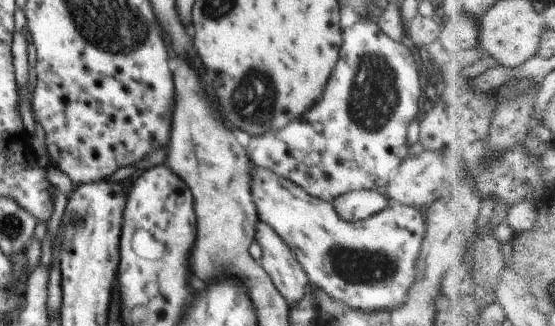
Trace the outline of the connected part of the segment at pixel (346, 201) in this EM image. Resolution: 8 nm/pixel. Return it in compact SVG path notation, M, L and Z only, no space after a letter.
M370 189L343 194L332 203L340 218L356 222L384 210L390 202L385 191Z

